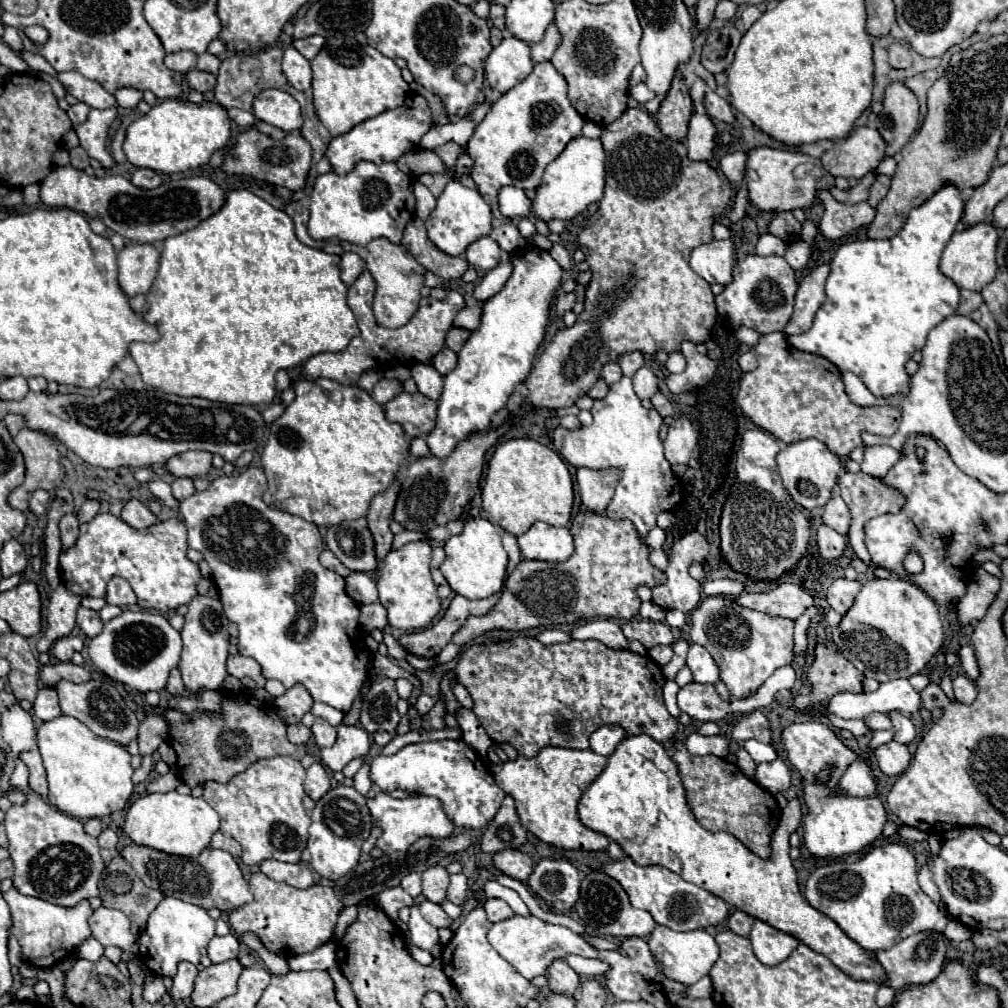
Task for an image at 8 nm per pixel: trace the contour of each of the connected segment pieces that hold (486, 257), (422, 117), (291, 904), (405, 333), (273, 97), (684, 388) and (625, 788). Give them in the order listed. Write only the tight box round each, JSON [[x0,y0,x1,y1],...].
[[465,236,501,270],[327,92,433,174],[229,872,343,956],[303,270,465,384],[253,90,303,132],[667,342,715,394],[577,734,889,982]]

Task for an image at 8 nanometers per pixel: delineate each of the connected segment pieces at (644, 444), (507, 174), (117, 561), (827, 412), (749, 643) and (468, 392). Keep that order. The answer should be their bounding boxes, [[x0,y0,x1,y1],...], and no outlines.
[[553,376,681,538],[467,62,583,198],[61,514,203,612],[737,332,899,456],[691,596,793,698],[427,246,563,458]]

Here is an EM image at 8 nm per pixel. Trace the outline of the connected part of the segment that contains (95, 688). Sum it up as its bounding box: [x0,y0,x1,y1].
[55,680,139,746]

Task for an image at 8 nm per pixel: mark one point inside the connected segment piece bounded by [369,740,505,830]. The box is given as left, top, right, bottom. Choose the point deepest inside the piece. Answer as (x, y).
(449, 769)

